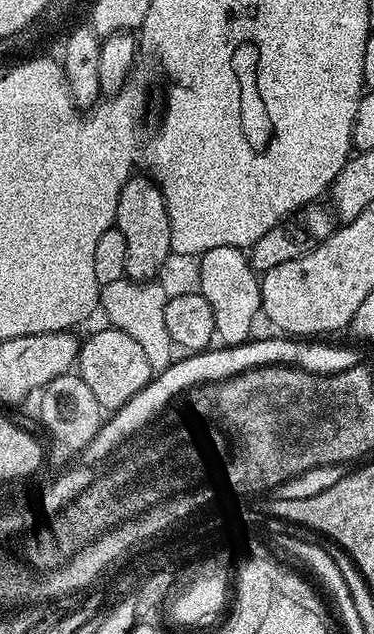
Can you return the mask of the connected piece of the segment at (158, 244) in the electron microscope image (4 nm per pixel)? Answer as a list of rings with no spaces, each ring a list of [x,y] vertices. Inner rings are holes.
[[[134,175],[123,187],[117,204],[115,228],[127,239],[127,267],[125,277],[131,281],[145,282],[158,276],[164,261],[173,253],[171,223],[165,196],[152,176]]]

